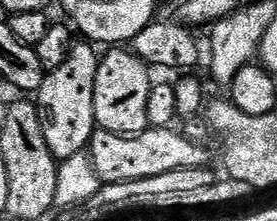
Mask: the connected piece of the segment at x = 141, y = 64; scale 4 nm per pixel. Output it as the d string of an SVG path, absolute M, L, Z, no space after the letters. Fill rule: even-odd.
M123 46L110 49L108 56L99 61L97 86L93 90L93 110L96 125L104 132L120 132L123 136L133 136L148 128L147 111L149 94L153 83L152 69L141 57Z

